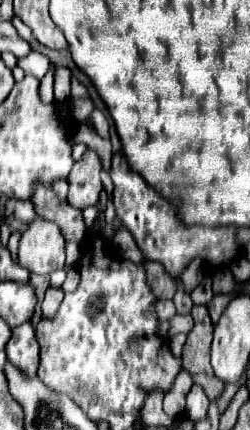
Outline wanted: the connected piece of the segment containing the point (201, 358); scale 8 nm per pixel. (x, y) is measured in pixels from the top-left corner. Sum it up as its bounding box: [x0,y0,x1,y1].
[183,305,225,398]

